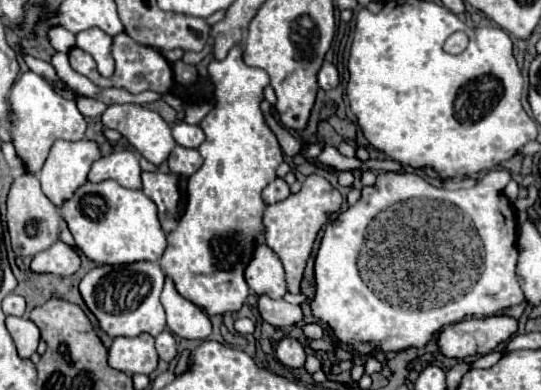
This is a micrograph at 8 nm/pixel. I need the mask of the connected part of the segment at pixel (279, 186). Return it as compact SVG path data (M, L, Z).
M277 177L275 181L271 181L265 191L263 191L263 201L269 205L269 203L277 203L277 201L283 201L289 197L289 185L285 183L285 179Z

